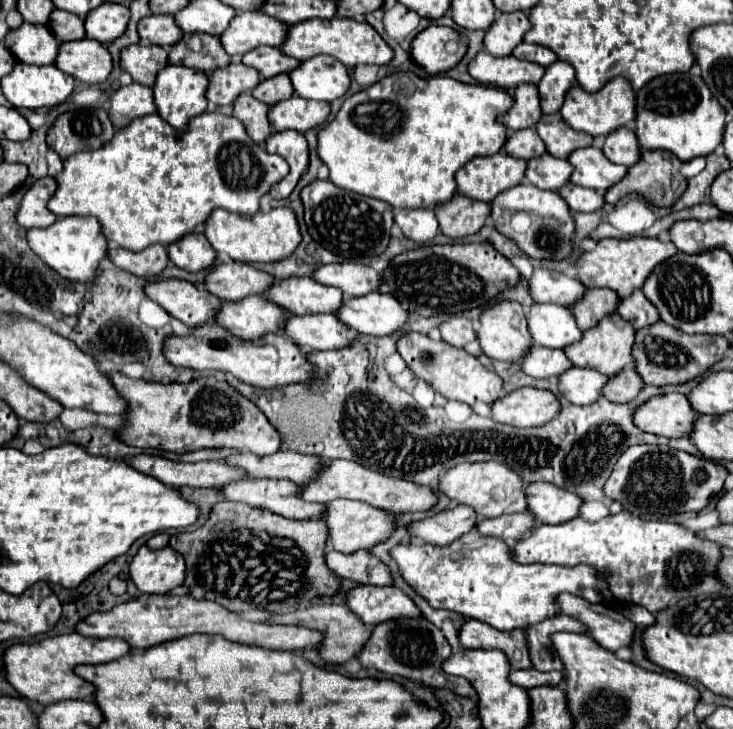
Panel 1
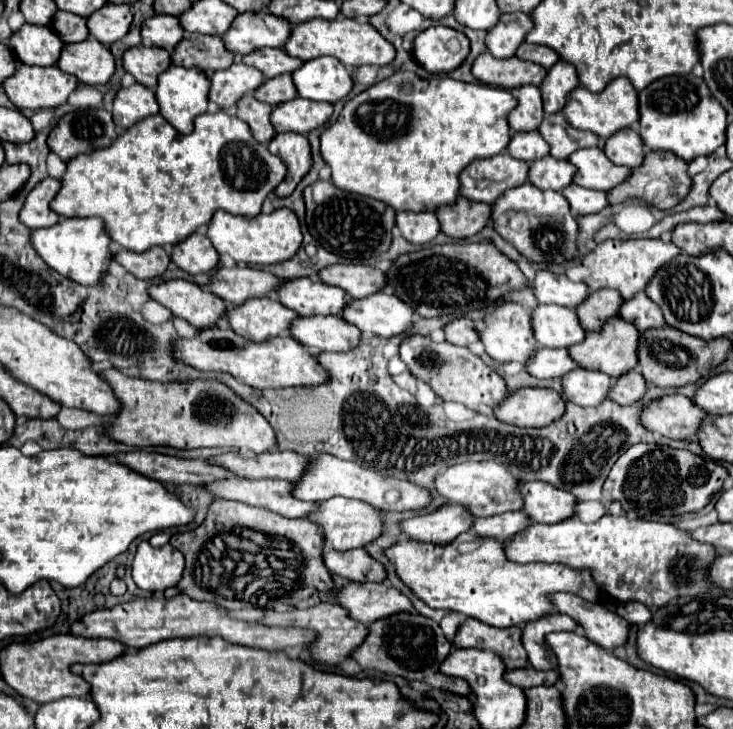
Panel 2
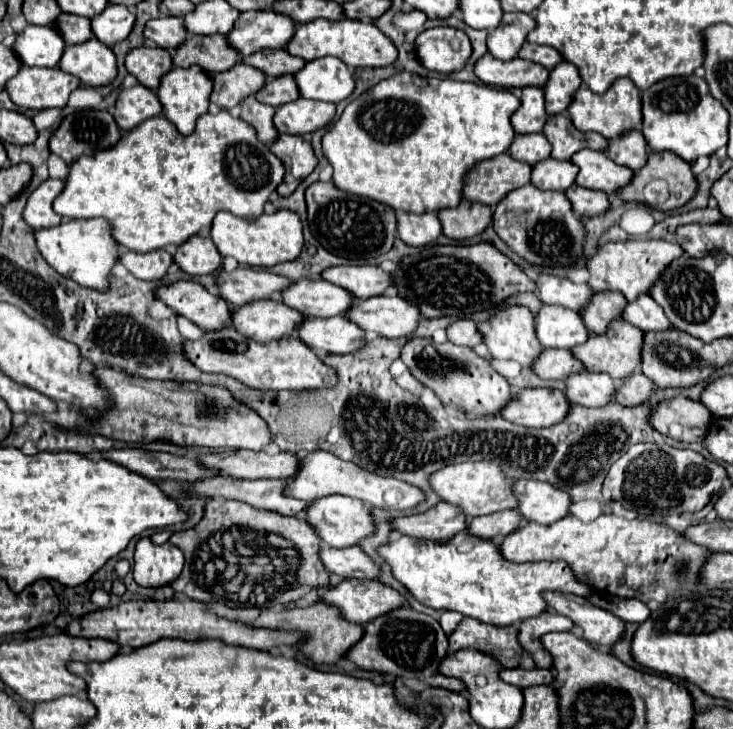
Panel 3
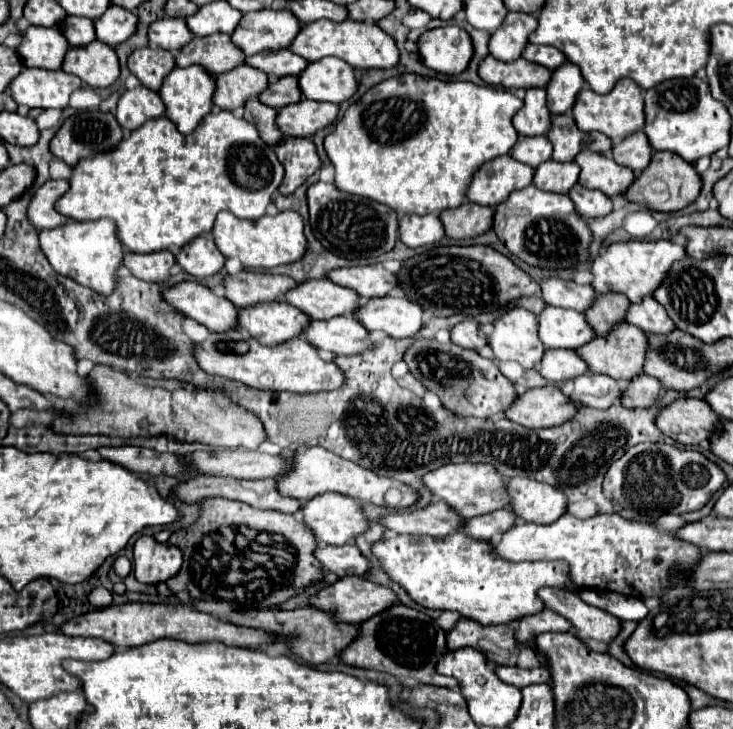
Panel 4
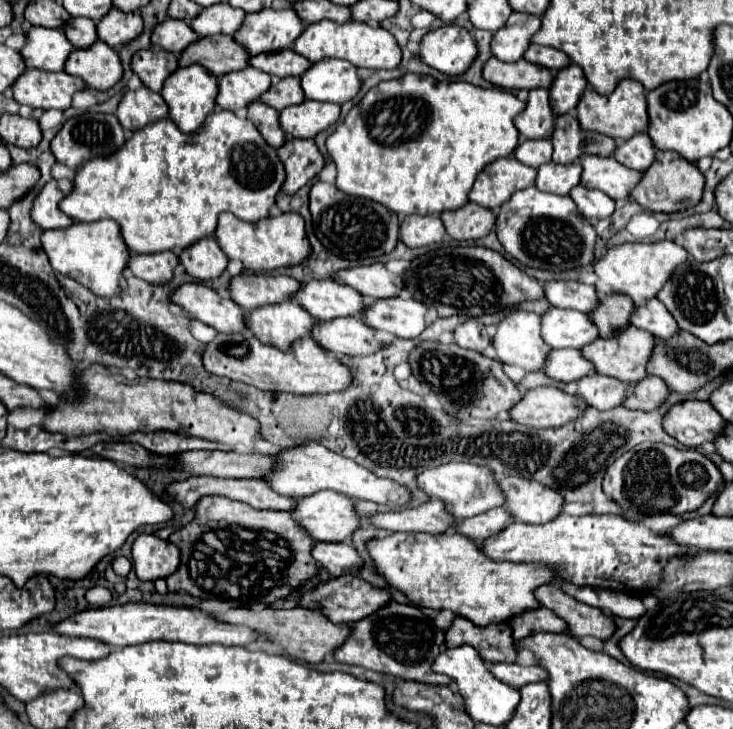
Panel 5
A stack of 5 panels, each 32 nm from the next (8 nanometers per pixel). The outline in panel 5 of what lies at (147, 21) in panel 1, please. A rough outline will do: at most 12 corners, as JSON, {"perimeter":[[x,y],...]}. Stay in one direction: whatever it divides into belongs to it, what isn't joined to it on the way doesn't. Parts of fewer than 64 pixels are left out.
{"perimeter":[[166,20],[152,44],[182,54],[200,36],[184,20]]}

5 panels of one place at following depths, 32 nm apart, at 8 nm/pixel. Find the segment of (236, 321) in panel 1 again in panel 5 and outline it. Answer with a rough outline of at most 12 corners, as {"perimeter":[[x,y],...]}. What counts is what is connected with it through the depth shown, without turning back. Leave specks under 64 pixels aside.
{"perimeter":[[296,302],[248,312],[262,342],[290,352],[320,320]]}

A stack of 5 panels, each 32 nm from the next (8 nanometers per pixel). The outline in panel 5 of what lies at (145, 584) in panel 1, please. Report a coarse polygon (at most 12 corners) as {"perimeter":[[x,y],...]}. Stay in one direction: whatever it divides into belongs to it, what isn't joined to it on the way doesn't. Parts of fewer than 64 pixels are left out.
{"perimeter":[[138,534],[132,564],[140,580],[166,578],[180,552],[156,534]]}

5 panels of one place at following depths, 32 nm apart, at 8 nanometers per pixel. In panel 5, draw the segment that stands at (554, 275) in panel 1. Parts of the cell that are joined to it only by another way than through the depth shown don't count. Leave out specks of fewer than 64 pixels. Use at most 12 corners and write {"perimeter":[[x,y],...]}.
{"perimeter":[[550,282],[546,298],[556,308],[586,314],[600,304],[596,288]]}

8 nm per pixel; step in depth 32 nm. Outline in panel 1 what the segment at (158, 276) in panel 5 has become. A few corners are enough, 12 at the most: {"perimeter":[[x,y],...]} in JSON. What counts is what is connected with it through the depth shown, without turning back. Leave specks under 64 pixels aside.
{"perimeter":[[164,246],[134,254],[112,248],[110,260],[140,278],[158,276],[170,262]]}

